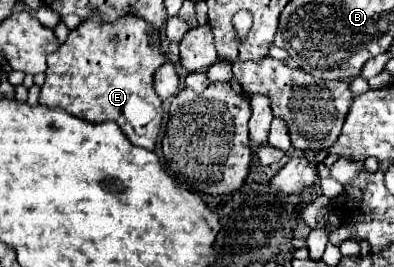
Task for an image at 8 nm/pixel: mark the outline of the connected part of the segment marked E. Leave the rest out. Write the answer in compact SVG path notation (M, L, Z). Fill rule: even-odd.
M90 16L68 40L48 56L46 82L38 104L62 108L76 118L88 122L112 120L120 126L134 146L154 150L162 126L162 100L154 90L154 72L164 64L164 54L158 44L160 36L138 16L122 16L120 22L104 24Z

